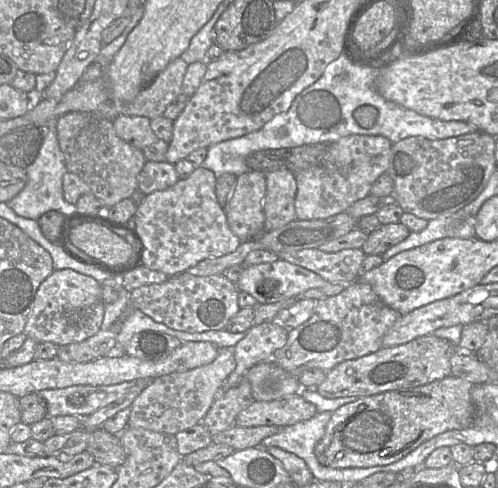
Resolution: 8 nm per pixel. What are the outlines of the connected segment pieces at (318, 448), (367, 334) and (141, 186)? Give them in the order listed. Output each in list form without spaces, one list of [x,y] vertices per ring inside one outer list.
[[[451,375],[423,386],[360,397],[332,413],[323,438],[315,446],[315,455],[321,464],[334,469],[369,468],[395,463],[441,433],[472,427],[475,419],[475,406],[471,398],[473,386],[471,382]]]
[[[357,279],[341,293],[317,300],[313,315],[302,325],[288,330],[285,346],[272,359],[296,378],[305,368],[329,371],[341,362],[383,348],[385,334],[401,316],[386,305],[368,283]]]
[[[147,160],[138,175],[138,190],[148,195],[173,186],[179,179],[173,164]]]

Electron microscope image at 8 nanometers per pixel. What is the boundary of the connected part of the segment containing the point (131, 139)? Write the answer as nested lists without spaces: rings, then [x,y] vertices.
[[[123,114],[112,120],[116,134],[140,150],[158,140],[150,127],[150,121],[145,116]]]

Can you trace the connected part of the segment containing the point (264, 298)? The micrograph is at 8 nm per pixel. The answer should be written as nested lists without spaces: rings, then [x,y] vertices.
[[[284,260],[244,266],[235,283],[239,291],[252,295],[258,304],[296,297],[311,288],[326,285],[318,274]]]

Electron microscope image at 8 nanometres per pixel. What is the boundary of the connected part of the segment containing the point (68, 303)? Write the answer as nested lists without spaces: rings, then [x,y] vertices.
[[[72,269],[54,270],[39,285],[23,333],[38,343],[65,346],[96,334],[104,318],[101,283]]]

